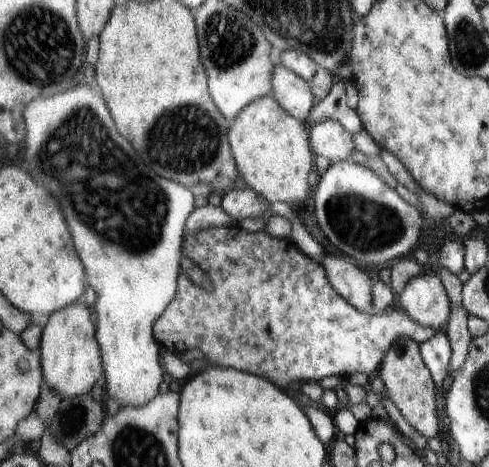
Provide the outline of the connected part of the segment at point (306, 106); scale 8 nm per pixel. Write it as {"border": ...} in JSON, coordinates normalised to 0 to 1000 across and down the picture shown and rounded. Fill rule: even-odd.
{"border":[[[573,137],[560,161],[566,216],[616,259],[636,259],[640,229],[650,214],[634,176],[597,148]]]}

